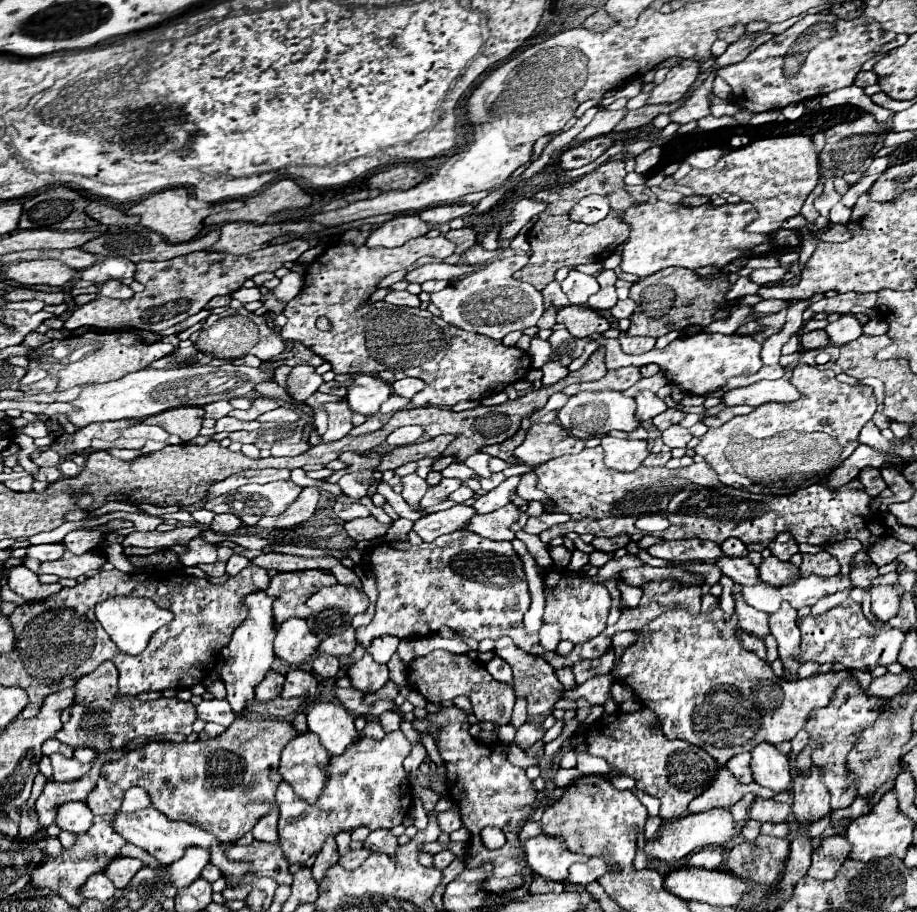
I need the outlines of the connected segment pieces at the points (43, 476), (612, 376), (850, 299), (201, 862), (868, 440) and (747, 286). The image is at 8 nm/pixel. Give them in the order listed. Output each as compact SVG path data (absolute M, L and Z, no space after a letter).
M39 468L39 472L35 474L35 479L47 480L50 483L53 483L61 478L61 470L59 468Z
M627 366L627 368L619 368L619 370L609 370L601 380L595 382L581 382L581 384L571 384L563 390L565 396L573 396L577 392L583 390L605 390L605 388L613 388L613 390L627 390L631 388L635 382L642 379L640 368Z
M845 292L845 294L837 294L831 298L819 298L813 302L811 310L817 312L839 312L839 314L847 314L851 312L853 306L863 306L863 308L873 308L875 306L875 292L867 292L867 294L857 294L857 292Z
M189 846L185 856L169 866L173 886L183 888L183 886L189 886L191 882L195 882L199 878L201 870L209 864L209 858L211 858L209 850L199 848L199 846Z
M871 420L863 426L863 430L861 430L861 434L859 434L859 442L861 442L861 444L867 444L867 446L879 450L879 452L889 450L889 446L891 446L891 442L887 442L887 440L881 436L879 428L877 428Z
M741 276L733 288L727 292L727 300L735 300L735 298L741 298L741 296L747 296L747 294L757 294L759 286L749 278L749 276Z

